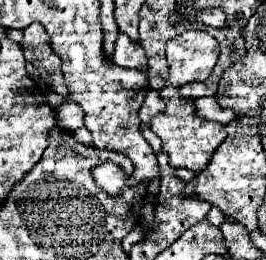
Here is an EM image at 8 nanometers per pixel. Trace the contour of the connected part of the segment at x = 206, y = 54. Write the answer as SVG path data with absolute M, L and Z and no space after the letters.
M187 30L181 36L167 42L167 64L169 64L169 82L193 82L207 80L207 72L213 70L219 56L219 44L213 36L203 30Z

